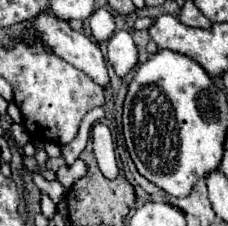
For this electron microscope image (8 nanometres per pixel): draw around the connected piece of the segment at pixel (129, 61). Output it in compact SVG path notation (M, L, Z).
M114 32L108 40L108 60L114 66L116 74L124 78L138 64L138 48L130 32Z

